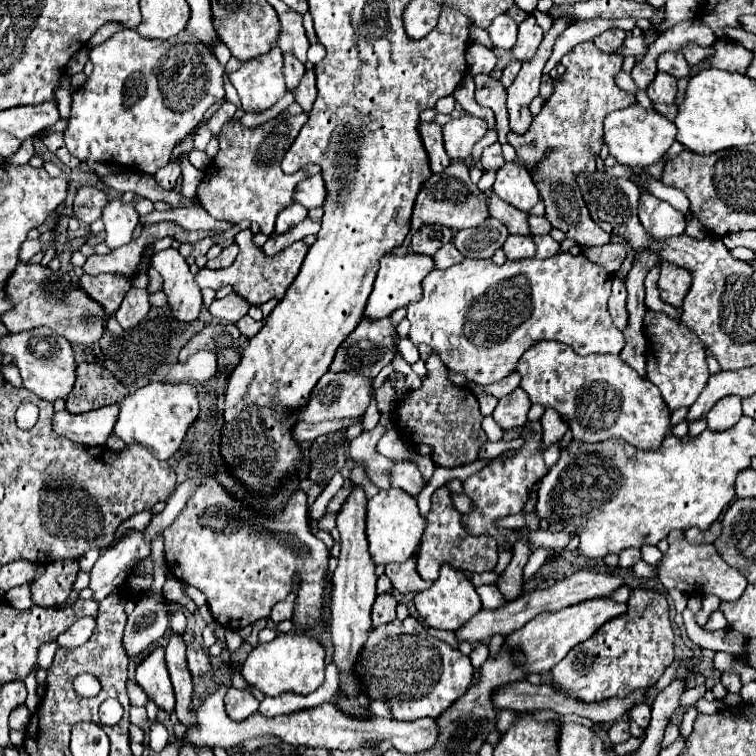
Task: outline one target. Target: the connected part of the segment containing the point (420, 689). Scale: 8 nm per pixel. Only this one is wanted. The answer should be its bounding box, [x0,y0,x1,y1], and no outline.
[354,615,474,721]

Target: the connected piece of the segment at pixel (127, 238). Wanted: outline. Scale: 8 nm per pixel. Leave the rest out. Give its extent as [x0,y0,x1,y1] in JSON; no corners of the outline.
[102,199,140,247]

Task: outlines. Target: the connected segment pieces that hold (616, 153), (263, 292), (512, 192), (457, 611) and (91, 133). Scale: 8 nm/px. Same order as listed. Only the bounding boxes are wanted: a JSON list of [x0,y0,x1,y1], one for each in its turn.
[[604,103,676,167],[196,228,308,305],[494,163,538,211],[414,565,482,631],[64,29,224,175]]

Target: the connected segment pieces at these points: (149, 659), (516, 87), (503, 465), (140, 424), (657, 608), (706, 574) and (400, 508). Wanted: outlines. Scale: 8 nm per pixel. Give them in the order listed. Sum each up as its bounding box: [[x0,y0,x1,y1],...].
[[136,647,174,711],[506,19,570,133],[462,423,548,545],[114,383,198,461],[552,589,674,703],[658,531,748,601],[366,489,426,565]]

